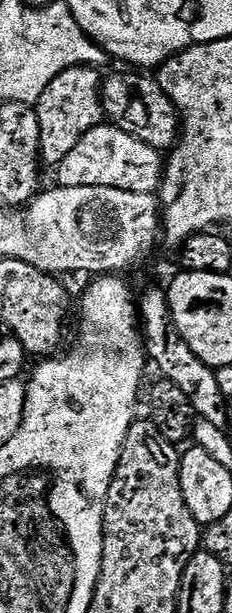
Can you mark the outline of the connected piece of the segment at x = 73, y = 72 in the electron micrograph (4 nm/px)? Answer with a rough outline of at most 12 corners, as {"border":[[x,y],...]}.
{"border":[[97,68],[60,71],[36,106],[57,167],[103,120]]}

